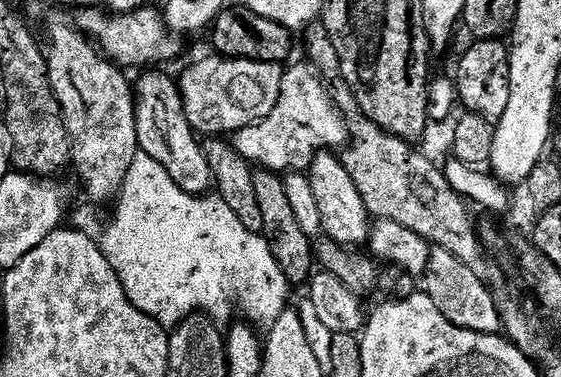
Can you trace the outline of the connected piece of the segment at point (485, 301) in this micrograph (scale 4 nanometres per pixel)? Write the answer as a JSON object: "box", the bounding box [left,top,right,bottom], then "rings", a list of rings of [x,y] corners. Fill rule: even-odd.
{"box":[424,248,504,336],"rings":[[[438,248],[431,253],[429,271],[424,281],[424,293],[434,301],[436,308],[440,308],[440,312],[444,312],[448,320],[452,320],[452,324],[485,336],[497,335],[497,330],[499,329],[499,332],[503,329],[504,314],[498,311],[498,306],[494,303],[495,295],[489,286],[482,283],[479,277],[451,252]]]}

